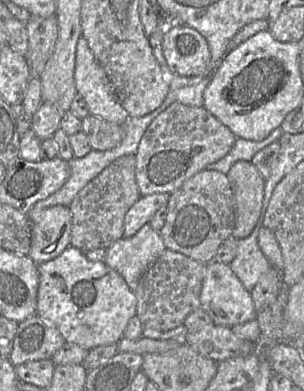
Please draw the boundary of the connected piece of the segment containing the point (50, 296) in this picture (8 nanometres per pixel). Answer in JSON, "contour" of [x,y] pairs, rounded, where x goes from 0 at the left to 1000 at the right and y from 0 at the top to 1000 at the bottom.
{"contour":[[[227,629],[220,632],[194,655],[184,660],[125,675],[125,703],[128,703],[128,726],[122,742],[122,780],[118,780],[118,806],[125,806],[135,816],[158,824],[161,829],[184,836],[201,852],[204,862],[217,872],[217,877],[253,880],[280,895],[299,895],[322,885],[355,885],[368,880],[385,880],[388,872],[408,862],[408,844],[424,824],[424,818],[447,806],[451,793],[451,765],[441,744],[434,744],[421,729],[414,726],[405,708],[385,698],[378,691],[362,685],[342,670],[306,670],[289,665],[283,652],[263,642],[260,637]]]}

